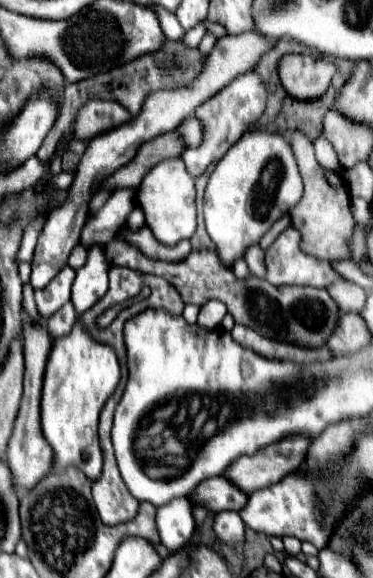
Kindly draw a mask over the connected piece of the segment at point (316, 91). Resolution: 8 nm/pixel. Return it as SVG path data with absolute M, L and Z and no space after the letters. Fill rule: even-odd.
M284 55L280 59L278 73L286 93L294 99L304 101L326 93L336 73L336 65L314 57L310 59L302 55Z

